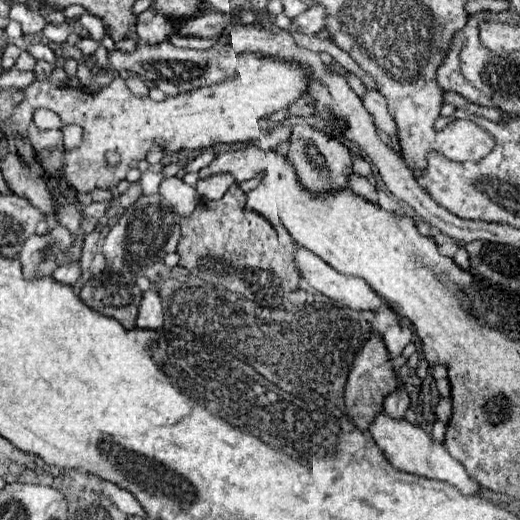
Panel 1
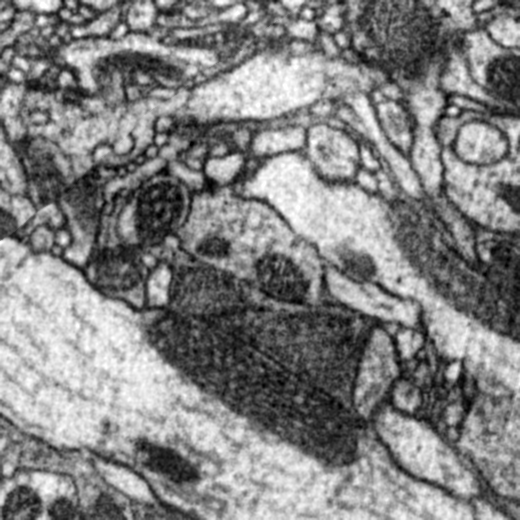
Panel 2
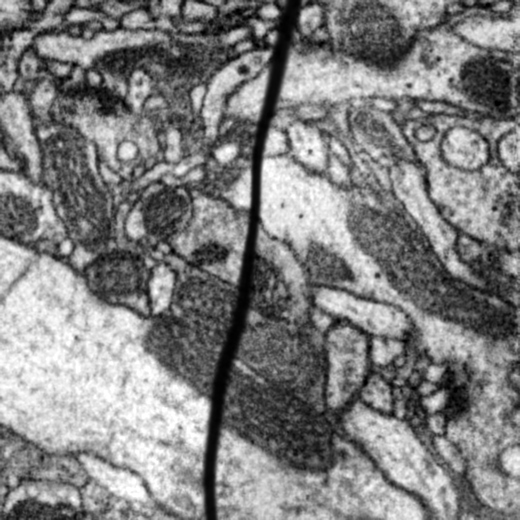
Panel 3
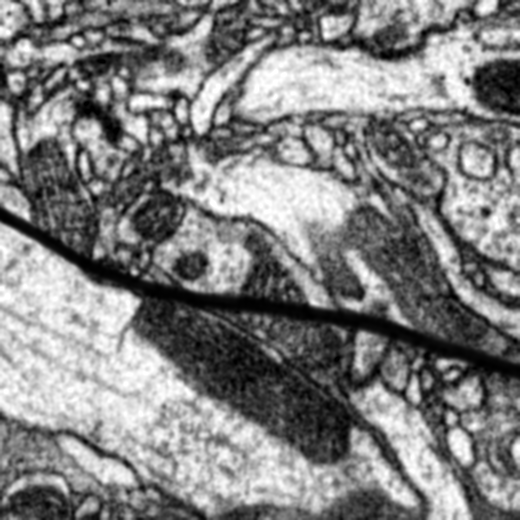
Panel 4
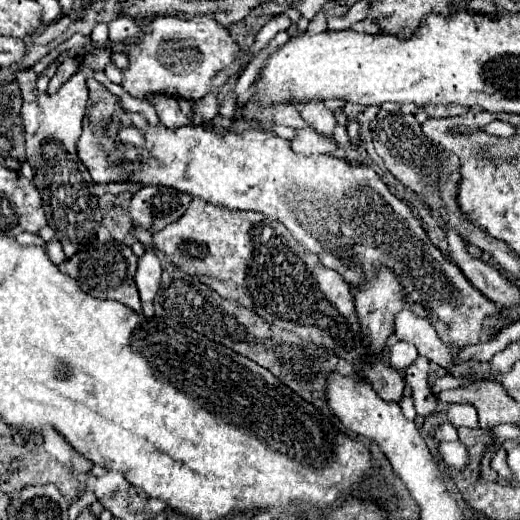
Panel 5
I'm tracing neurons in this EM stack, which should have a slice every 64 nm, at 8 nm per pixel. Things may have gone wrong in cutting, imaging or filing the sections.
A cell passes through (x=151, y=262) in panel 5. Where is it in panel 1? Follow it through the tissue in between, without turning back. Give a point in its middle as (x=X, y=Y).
(x=150, y=316)

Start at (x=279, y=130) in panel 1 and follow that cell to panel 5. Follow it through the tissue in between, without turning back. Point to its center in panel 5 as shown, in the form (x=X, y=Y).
(x=308, y=141)

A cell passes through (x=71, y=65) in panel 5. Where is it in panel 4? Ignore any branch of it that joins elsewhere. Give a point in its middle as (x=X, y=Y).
(x=56, y=79)

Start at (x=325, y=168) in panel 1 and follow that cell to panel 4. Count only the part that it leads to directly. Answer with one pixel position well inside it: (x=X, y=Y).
(x=321, y=140)

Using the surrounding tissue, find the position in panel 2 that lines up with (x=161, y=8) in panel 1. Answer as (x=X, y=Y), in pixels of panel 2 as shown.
(x=151, y=6)

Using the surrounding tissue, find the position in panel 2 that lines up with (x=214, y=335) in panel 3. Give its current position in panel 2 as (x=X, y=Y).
(x=205, y=326)

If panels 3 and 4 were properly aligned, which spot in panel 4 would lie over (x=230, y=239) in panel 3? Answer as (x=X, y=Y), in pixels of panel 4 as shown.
(x=214, y=250)

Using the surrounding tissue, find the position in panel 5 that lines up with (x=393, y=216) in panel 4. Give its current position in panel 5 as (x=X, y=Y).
(x=397, y=204)

